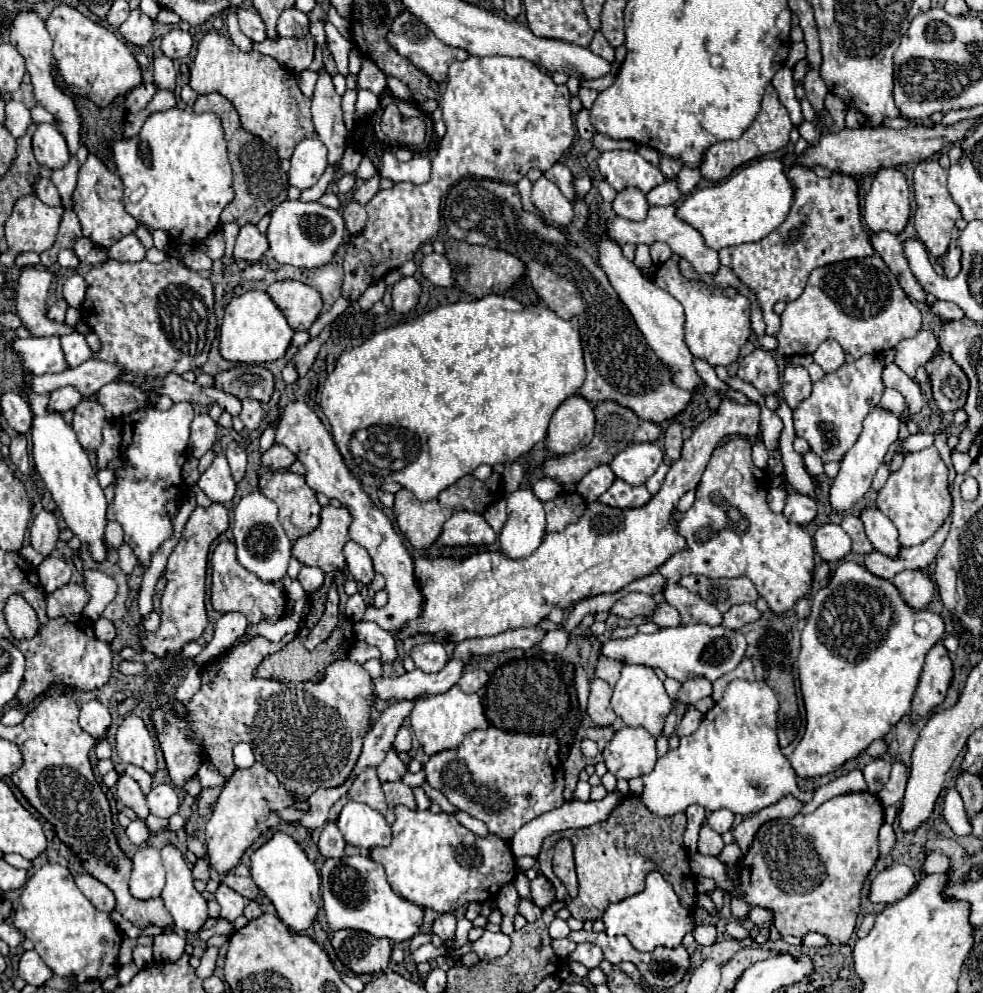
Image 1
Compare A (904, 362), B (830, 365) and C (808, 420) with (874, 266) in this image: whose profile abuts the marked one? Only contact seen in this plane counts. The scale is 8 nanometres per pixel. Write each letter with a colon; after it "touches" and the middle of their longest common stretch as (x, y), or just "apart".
A: touches (905, 338)
B: touches (828, 339)
C: touches (867, 354)

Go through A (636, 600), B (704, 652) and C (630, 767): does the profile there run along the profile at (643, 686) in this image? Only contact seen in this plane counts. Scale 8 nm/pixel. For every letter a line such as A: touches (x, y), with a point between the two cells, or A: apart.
A: apart
B: touches (640, 664)
C: touches (638, 727)

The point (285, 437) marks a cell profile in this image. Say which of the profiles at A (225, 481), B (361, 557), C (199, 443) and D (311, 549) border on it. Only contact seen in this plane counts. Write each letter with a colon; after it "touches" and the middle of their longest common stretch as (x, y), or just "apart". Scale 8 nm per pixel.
A: apart
B: touches (367, 553)
C: apart
D: touches (351, 520)

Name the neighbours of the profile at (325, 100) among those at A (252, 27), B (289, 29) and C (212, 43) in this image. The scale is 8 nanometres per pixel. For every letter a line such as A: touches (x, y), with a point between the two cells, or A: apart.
A: apart
B: apart
C: touches (311, 117)

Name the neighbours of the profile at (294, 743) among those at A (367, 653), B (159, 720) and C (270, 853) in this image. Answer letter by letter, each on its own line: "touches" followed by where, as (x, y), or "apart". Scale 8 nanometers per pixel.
A: touches (354, 661)
B: touches (190, 734)
C: apart

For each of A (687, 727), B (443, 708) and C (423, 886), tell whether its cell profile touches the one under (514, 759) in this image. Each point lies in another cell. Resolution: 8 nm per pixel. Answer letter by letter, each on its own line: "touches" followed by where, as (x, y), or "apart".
A: apart
B: touches (461, 742)
C: touches (499, 837)

